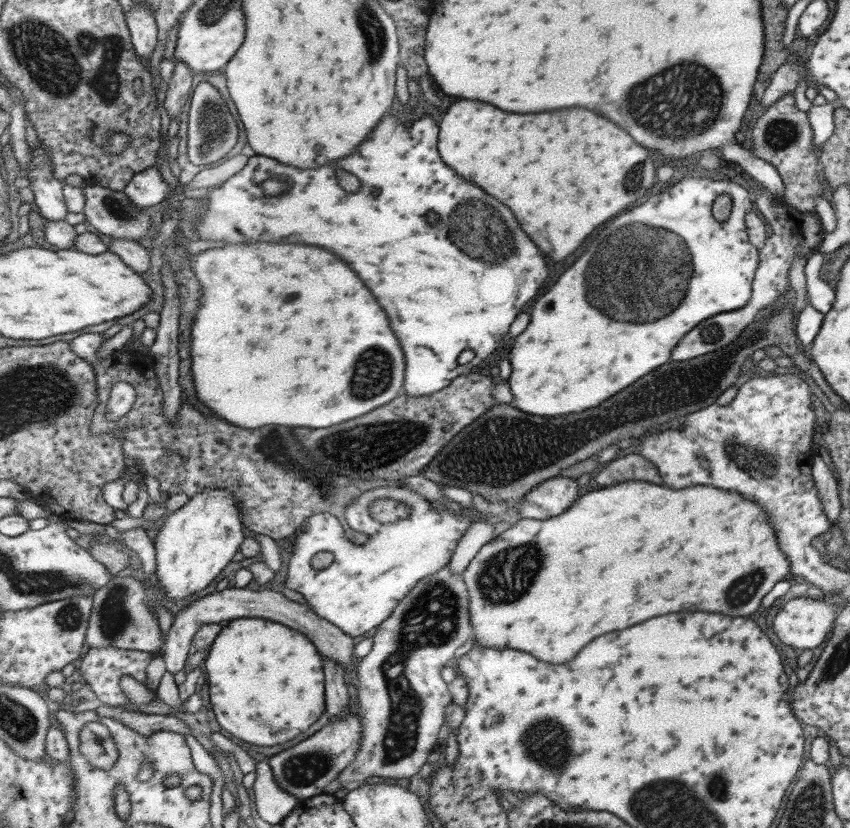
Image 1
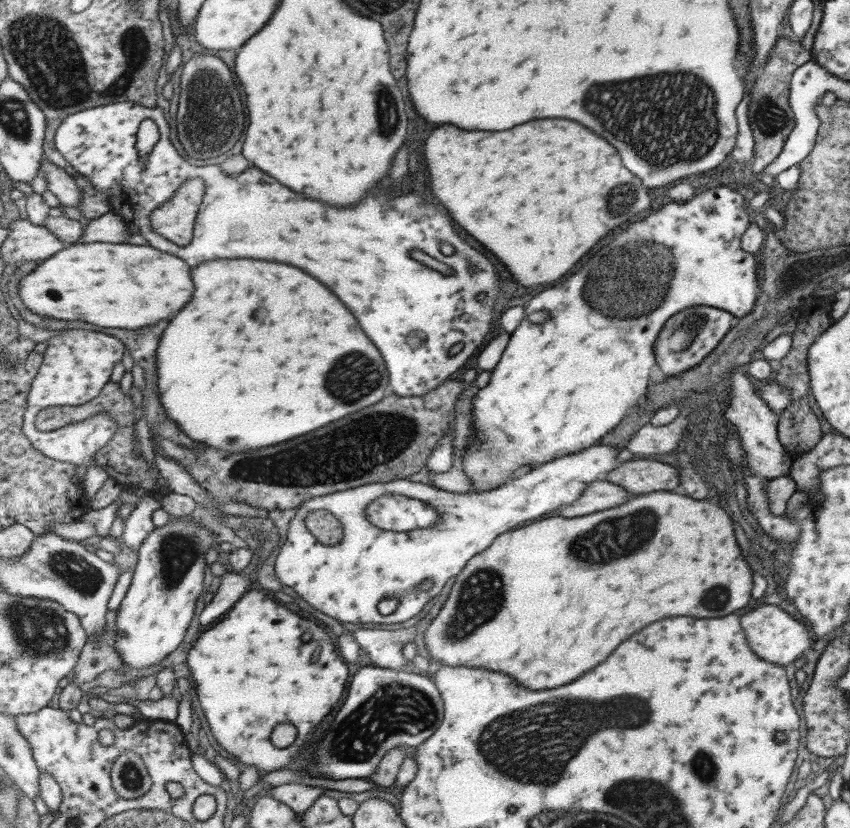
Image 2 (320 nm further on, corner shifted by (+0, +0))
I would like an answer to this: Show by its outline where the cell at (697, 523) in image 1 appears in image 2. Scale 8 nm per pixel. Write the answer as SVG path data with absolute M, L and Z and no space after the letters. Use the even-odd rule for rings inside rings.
M649 492L639 494L625 504L617 508L608 508L599 512L592 512L588 515L561 518L545 518L541 522L525 524L522 527L515 527L507 532L496 536L491 546L478 552L479 556L473 555L465 566L456 574L453 586L449 590L447 600L443 602L439 614L431 620L431 624L425 628L423 636L420 637L422 644L431 660L439 662L444 666L460 666L467 668L481 668L507 674L507 677L515 679L517 684L523 688L529 686L529 690L549 690L563 684L569 684L571 680L579 678L583 672L591 670L599 662L607 658L615 646L619 646L623 640L627 640L633 632L639 628L661 620L669 616L695 616L695 618L707 618L707 616L727 616L739 608L743 608L749 602L749 590L751 590L751 572L749 566L743 562L743 556L737 550L735 538L733 538L733 526L727 514L713 502L705 500L691 500L681 494L673 492ZM491 582L493 582L493 622L491 622Z

